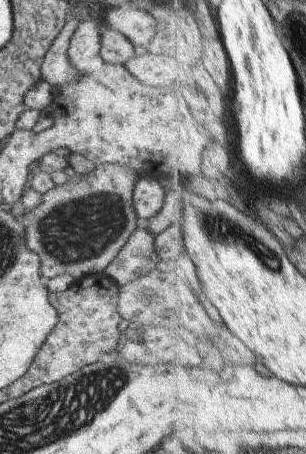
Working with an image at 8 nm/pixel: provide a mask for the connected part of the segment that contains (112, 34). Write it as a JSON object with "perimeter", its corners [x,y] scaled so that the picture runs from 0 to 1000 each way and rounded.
{"perimeter":[[[330,53],[327,81],[327,128],[346,143],[395,145],[395,139],[438,126],[441,104],[422,95],[415,81],[399,81],[376,64]]]}

